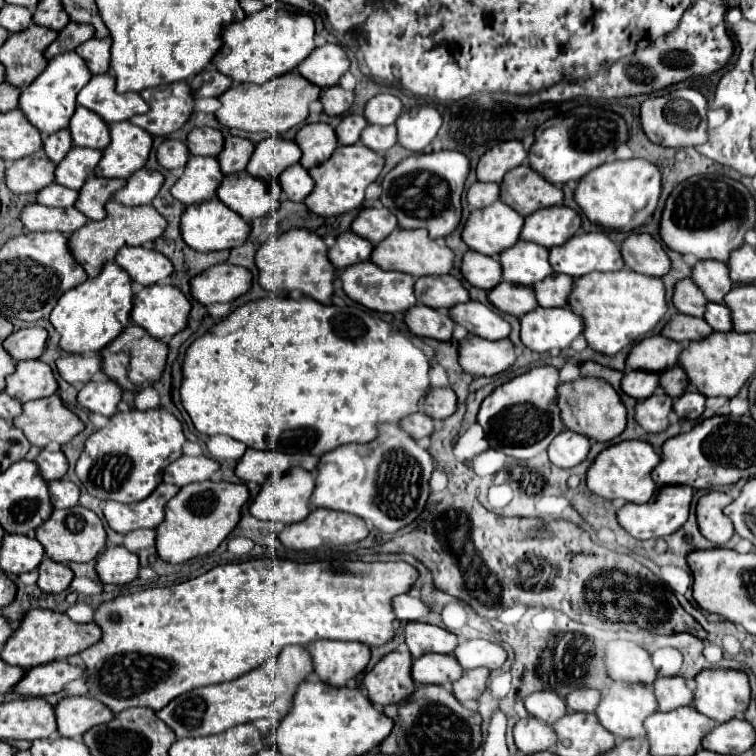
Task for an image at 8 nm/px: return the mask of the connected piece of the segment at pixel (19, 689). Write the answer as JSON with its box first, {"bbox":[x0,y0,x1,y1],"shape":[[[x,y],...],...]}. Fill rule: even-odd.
{"bbox":[15,659,83,697],"shape":[[[59,659],[55,663],[45,663],[41,667],[27,669],[25,677],[17,683],[15,693],[23,697],[45,697],[61,693],[67,683],[81,679],[83,675],[83,667],[71,665],[67,659]]]}

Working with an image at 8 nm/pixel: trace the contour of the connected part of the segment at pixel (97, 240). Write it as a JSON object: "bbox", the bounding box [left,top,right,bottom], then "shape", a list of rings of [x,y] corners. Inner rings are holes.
{"bbox":[69,199,167,277],"shape":[[[113,199],[105,203],[105,213],[107,217],[103,221],[87,221],[85,227],[79,227],[71,237],[69,237],[69,251],[73,259],[85,269],[89,277],[99,275],[101,267],[107,261],[113,261],[117,251],[125,245],[145,245],[155,241],[167,227],[167,221],[151,207],[125,207],[121,203],[115,203]]]}

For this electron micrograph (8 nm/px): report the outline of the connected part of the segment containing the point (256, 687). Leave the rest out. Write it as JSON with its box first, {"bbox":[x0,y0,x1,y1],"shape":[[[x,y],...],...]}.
{"bbox":[157,645,313,739],"shape":[[[289,645],[279,653],[279,657],[269,659],[261,667],[233,681],[197,687],[185,695],[179,695],[167,707],[163,707],[157,715],[175,731],[177,739],[223,733],[233,725],[251,723],[261,717],[281,721],[291,709],[293,695],[299,683],[305,681],[311,673],[313,673],[313,659],[309,651],[301,645]]]}

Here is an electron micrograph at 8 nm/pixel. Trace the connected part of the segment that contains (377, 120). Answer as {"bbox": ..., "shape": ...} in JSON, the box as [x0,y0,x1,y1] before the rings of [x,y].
{"bbox":[365,93,403,125],"shape":[[[379,93],[375,97],[371,97],[365,103],[365,119],[369,119],[369,123],[375,125],[393,125],[401,113],[403,105],[399,101],[399,97],[391,95],[391,93]]]}

